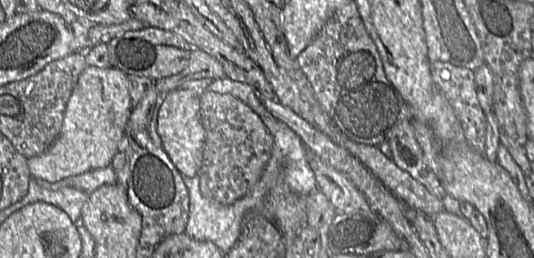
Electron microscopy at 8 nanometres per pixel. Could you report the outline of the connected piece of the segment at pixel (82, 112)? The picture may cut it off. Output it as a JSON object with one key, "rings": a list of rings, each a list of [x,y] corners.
{"rings":[[[87,66],[78,81],[66,105],[61,132],[52,145],[42,154],[28,159],[32,177],[47,182],[77,176],[110,165],[122,138],[127,133],[127,123],[133,107],[128,91],[128,75],[115,68]]]}

